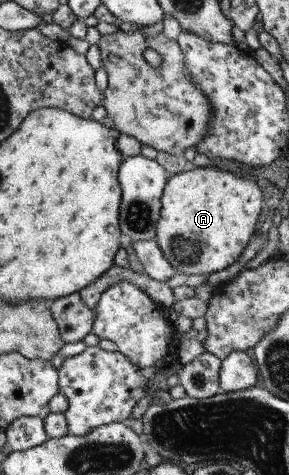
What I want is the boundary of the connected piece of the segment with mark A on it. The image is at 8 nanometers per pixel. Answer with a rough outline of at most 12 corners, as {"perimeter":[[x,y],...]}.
{"perimeter":[[218,168],[170,177],[154,240],[177,273],[231,267],[258,184]]}

